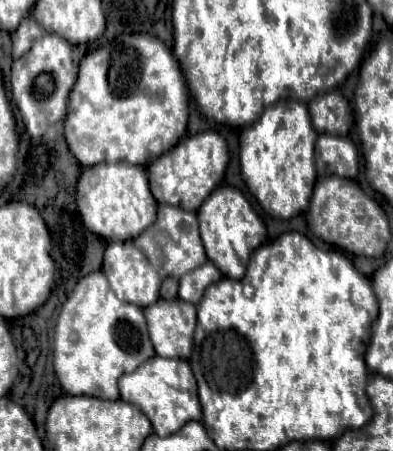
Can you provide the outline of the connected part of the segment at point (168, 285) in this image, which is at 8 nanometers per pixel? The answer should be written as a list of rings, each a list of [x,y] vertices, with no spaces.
[[[167,277],[167,279],[163,281],[163,285],[161,285],[161,297],[163,297],[163,299],[175,299],[175,297],[177,297],[177,287],[179,287],[177,279]]]

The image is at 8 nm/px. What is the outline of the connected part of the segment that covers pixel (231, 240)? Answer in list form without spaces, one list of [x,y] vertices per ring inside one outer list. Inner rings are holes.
[[[223,185],[217,187],[197,211],[201,239],[207,251],[207,257],[219,267],[219,271],[231,279],[241,279],[245,275],[245,261],[251,253],[265,241],[267,229],[259,215],[253,211],[251,203],[235,187]]]

